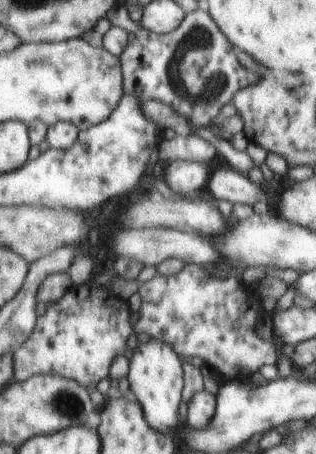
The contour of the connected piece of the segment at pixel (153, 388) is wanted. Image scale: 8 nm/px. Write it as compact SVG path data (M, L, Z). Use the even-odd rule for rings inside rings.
M150 338L145 343L137 344L130 358L127 358L126 375L128 388L135 395L138 404L142 406L144 416L151 428L155 428L155 432L165 432L173 436L181 425L177 408L179 408L181 386L183 386L183 374L177 355L171 348L171 344Z

